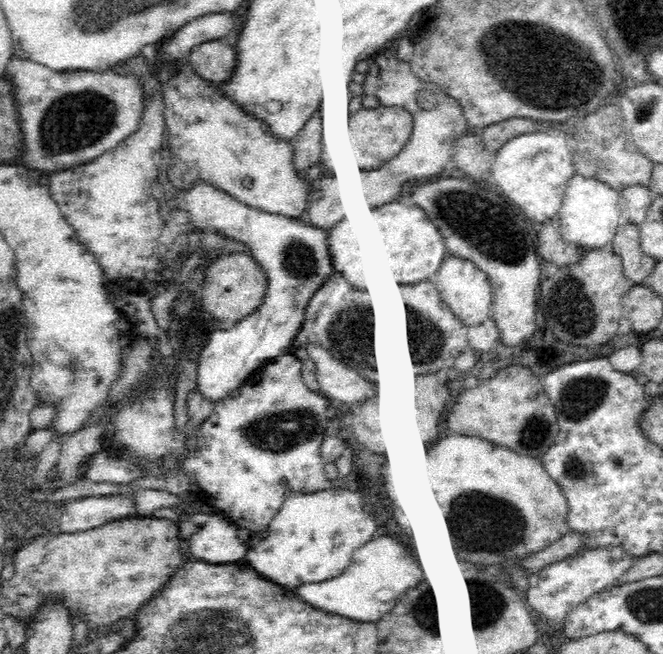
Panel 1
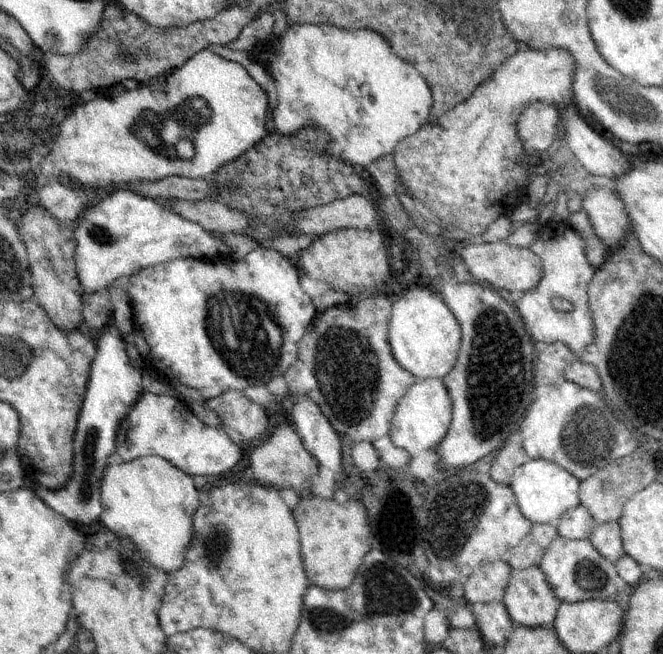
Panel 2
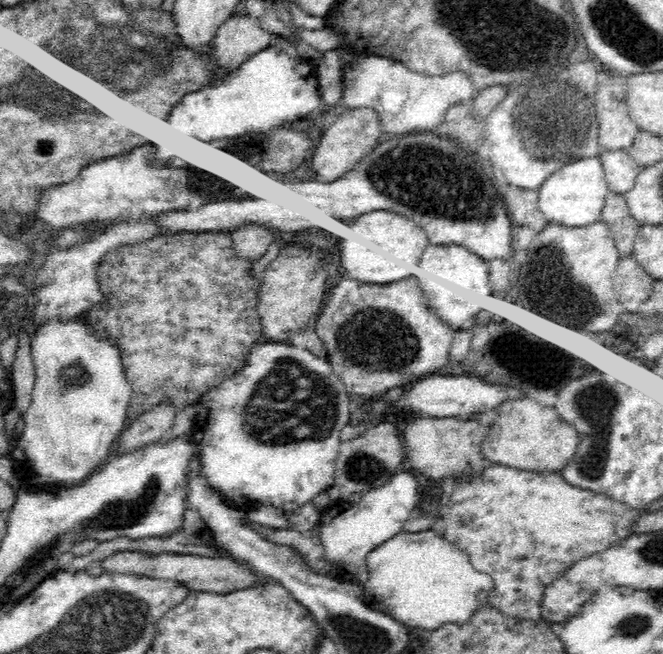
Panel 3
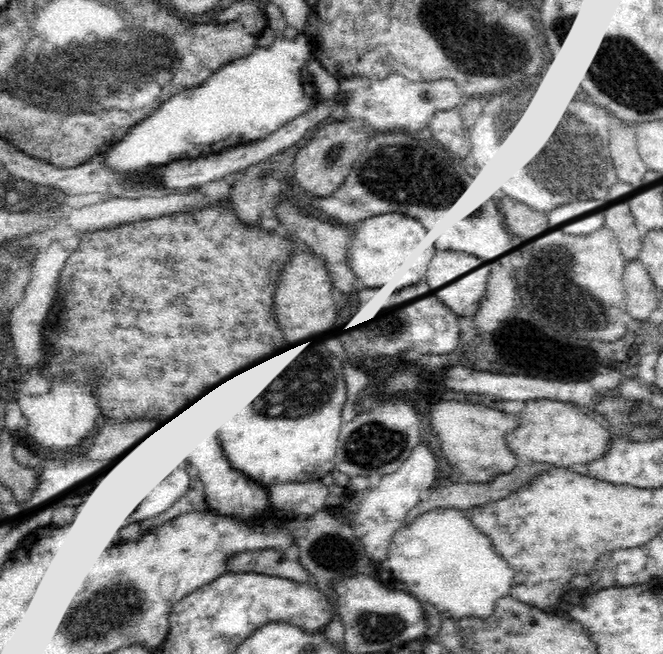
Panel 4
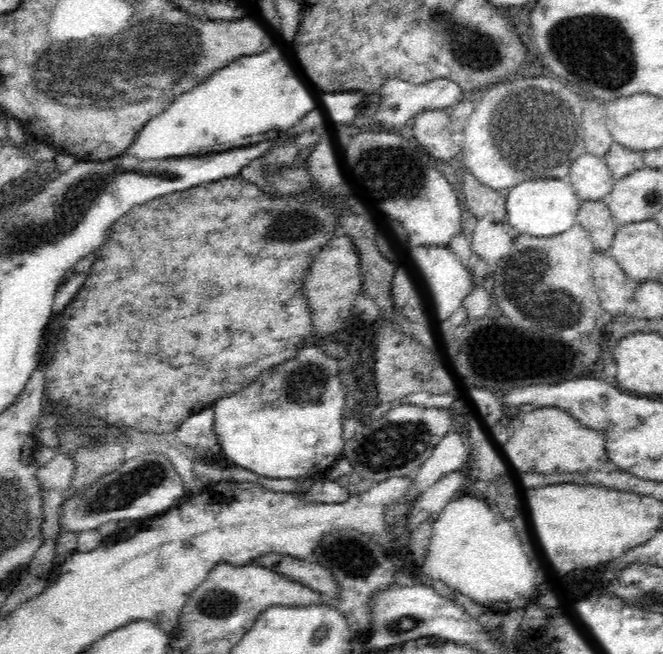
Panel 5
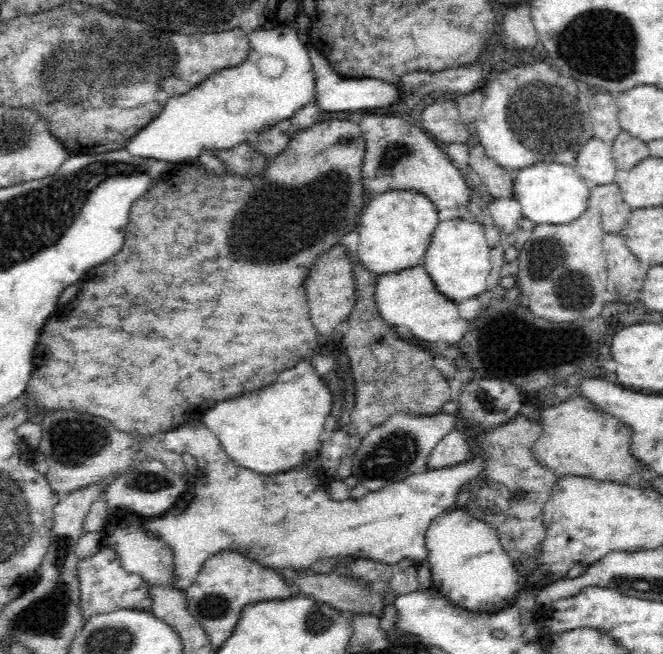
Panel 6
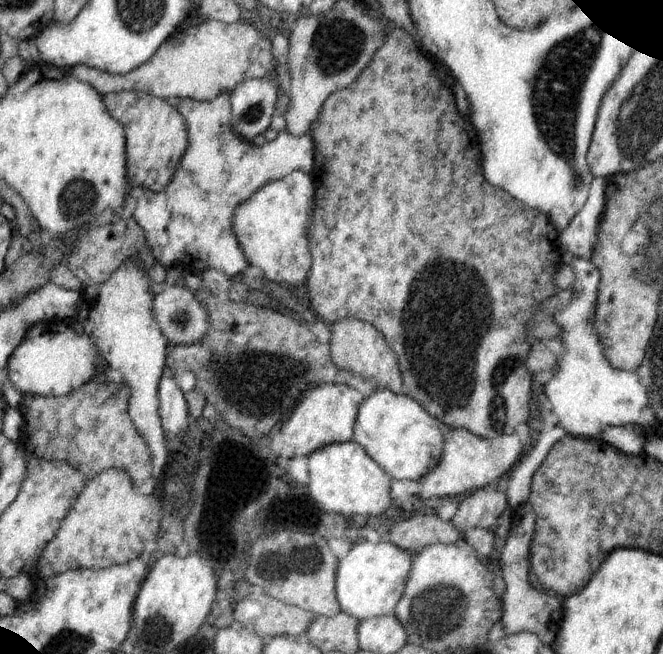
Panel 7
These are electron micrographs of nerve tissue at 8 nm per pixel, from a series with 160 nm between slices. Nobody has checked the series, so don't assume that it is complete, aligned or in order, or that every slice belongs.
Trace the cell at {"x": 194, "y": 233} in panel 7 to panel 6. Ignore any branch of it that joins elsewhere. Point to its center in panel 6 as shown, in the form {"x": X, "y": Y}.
{"x": 286, "y": 520}

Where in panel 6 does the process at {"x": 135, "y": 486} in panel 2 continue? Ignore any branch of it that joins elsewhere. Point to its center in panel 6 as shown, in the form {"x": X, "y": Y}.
{"x": 471, "y": 568}

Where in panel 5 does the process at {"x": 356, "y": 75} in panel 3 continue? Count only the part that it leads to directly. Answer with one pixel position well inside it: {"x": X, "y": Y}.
{"x": 396, "y": 103}

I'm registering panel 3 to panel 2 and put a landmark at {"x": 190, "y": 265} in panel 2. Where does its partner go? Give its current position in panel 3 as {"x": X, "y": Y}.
{"x": 209, "y": 437}

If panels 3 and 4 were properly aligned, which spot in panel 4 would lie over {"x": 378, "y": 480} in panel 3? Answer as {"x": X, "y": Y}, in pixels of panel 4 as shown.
{"x": 385, "y": 460}

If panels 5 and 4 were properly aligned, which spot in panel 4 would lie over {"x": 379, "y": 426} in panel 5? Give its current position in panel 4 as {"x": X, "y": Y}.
{"x": 369, "y": 423}

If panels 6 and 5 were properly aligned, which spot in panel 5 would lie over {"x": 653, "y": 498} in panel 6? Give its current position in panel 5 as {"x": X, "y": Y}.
{"x": 641, "y": 505}

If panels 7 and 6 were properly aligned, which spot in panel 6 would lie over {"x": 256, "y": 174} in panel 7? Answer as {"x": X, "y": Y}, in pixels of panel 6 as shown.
{"x": 224, "y": 460}

